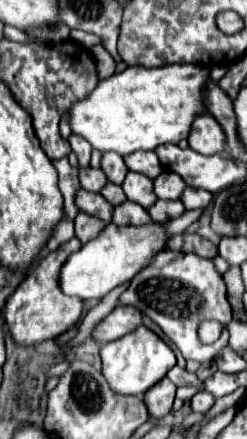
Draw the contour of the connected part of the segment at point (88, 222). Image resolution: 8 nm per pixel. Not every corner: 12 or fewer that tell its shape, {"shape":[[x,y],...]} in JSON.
{"shape":[[77,213],[75,235],[83,243],[97,237],[103,221]]}

